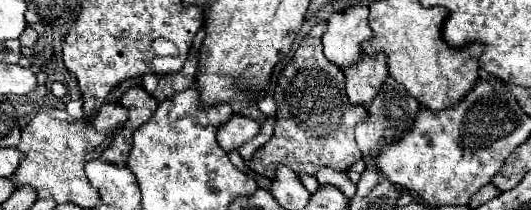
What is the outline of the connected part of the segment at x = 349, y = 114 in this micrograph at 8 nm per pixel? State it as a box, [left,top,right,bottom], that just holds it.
[247,23,369,179]

